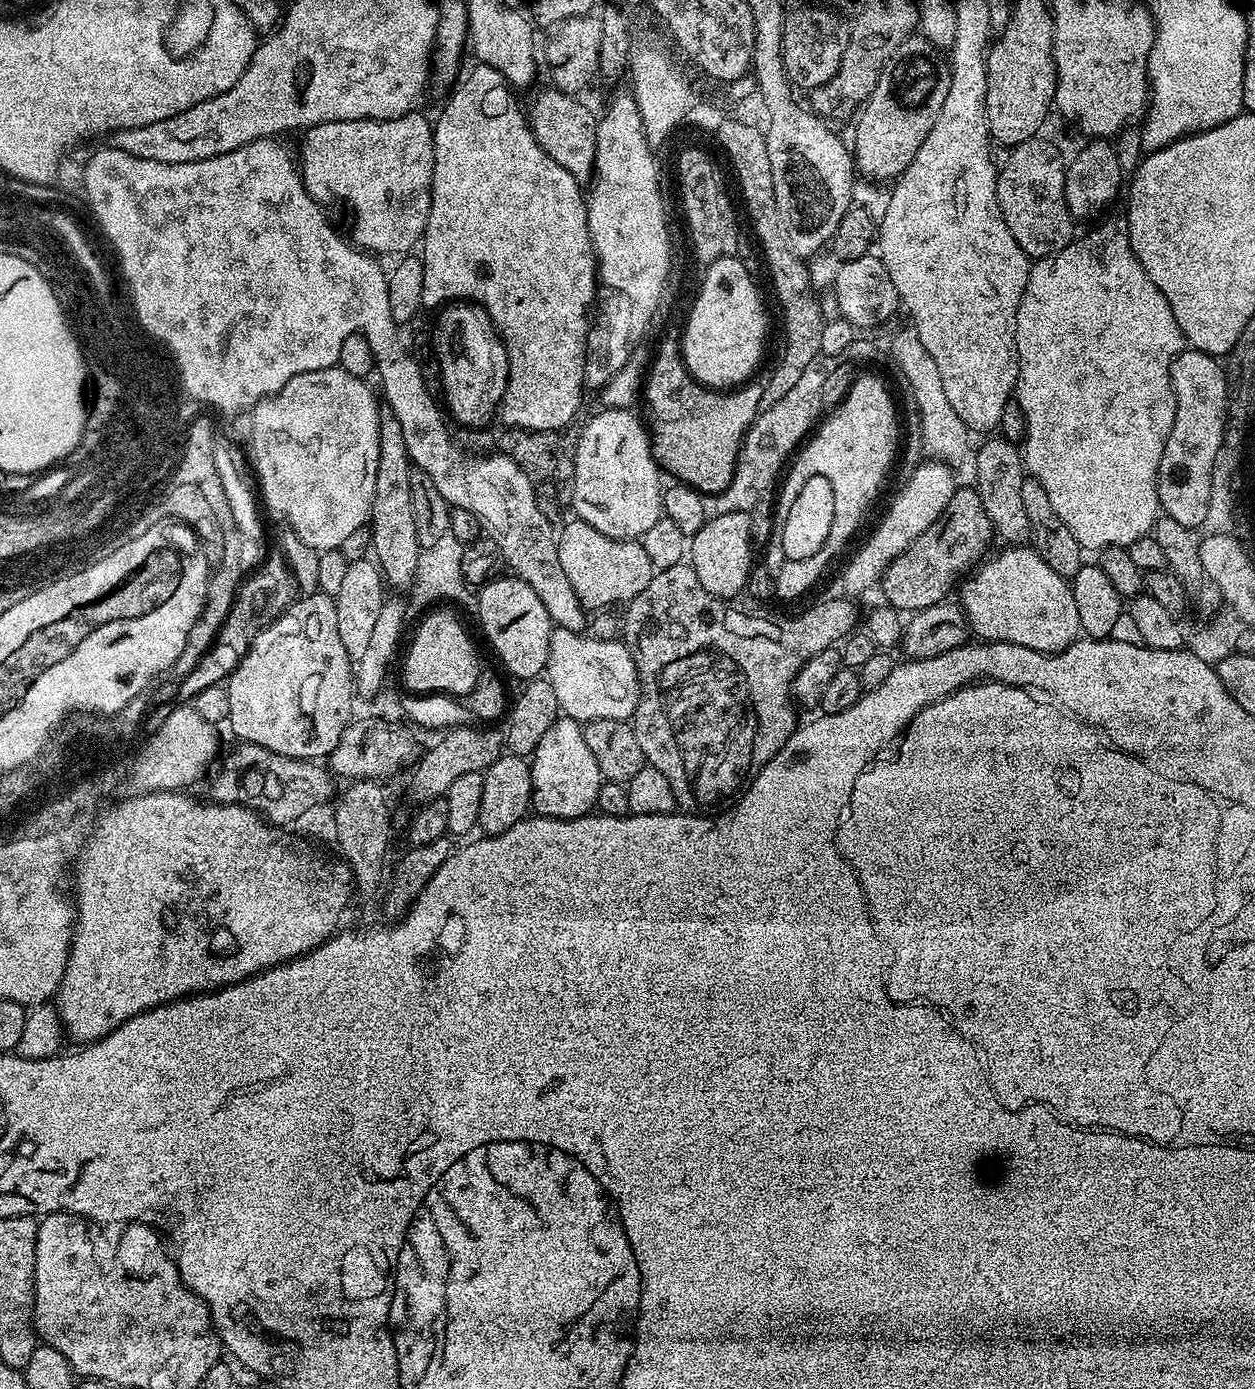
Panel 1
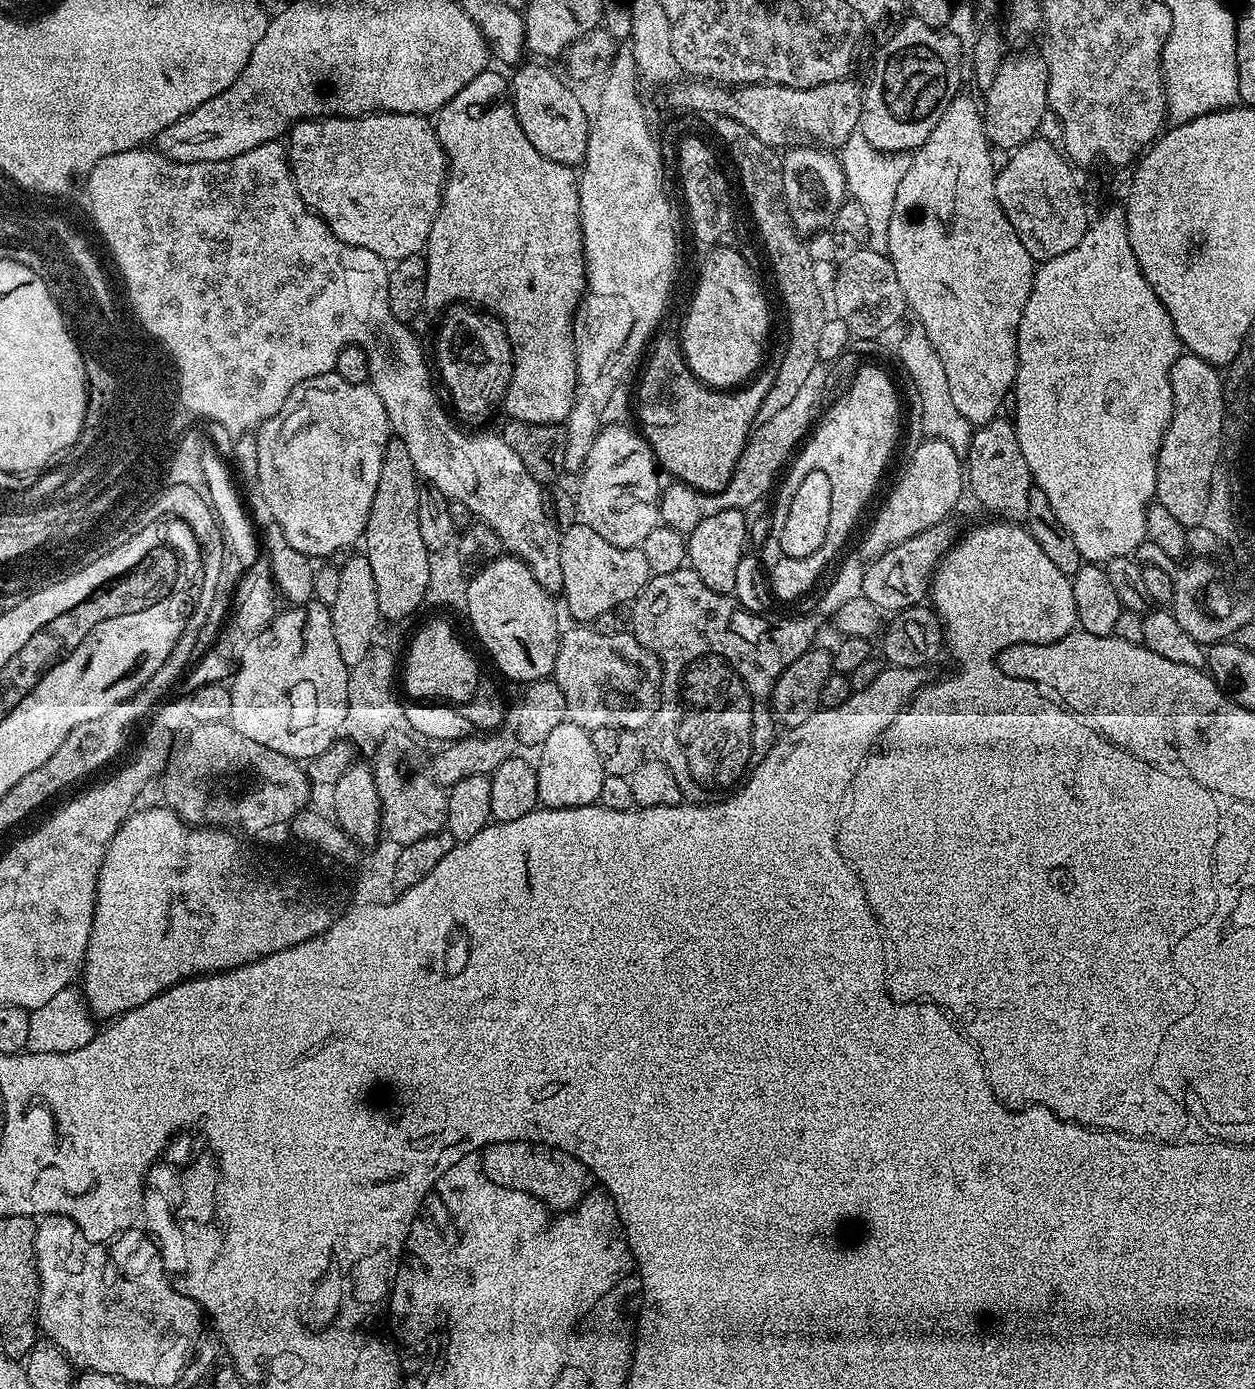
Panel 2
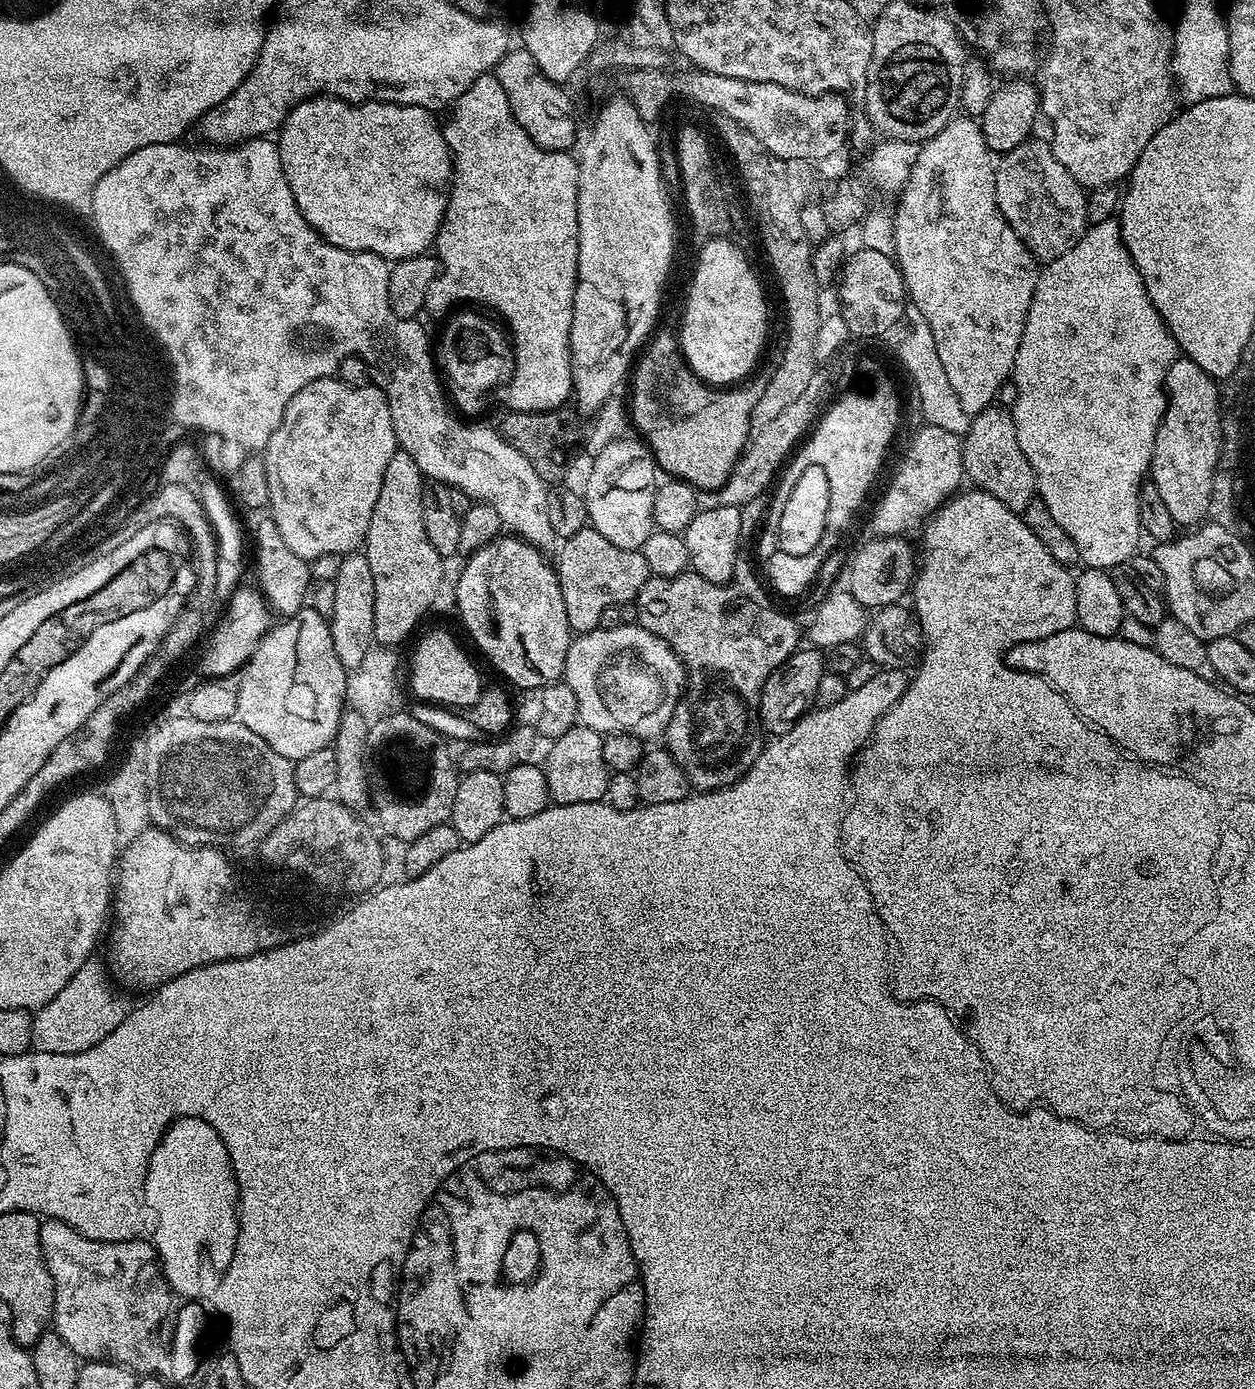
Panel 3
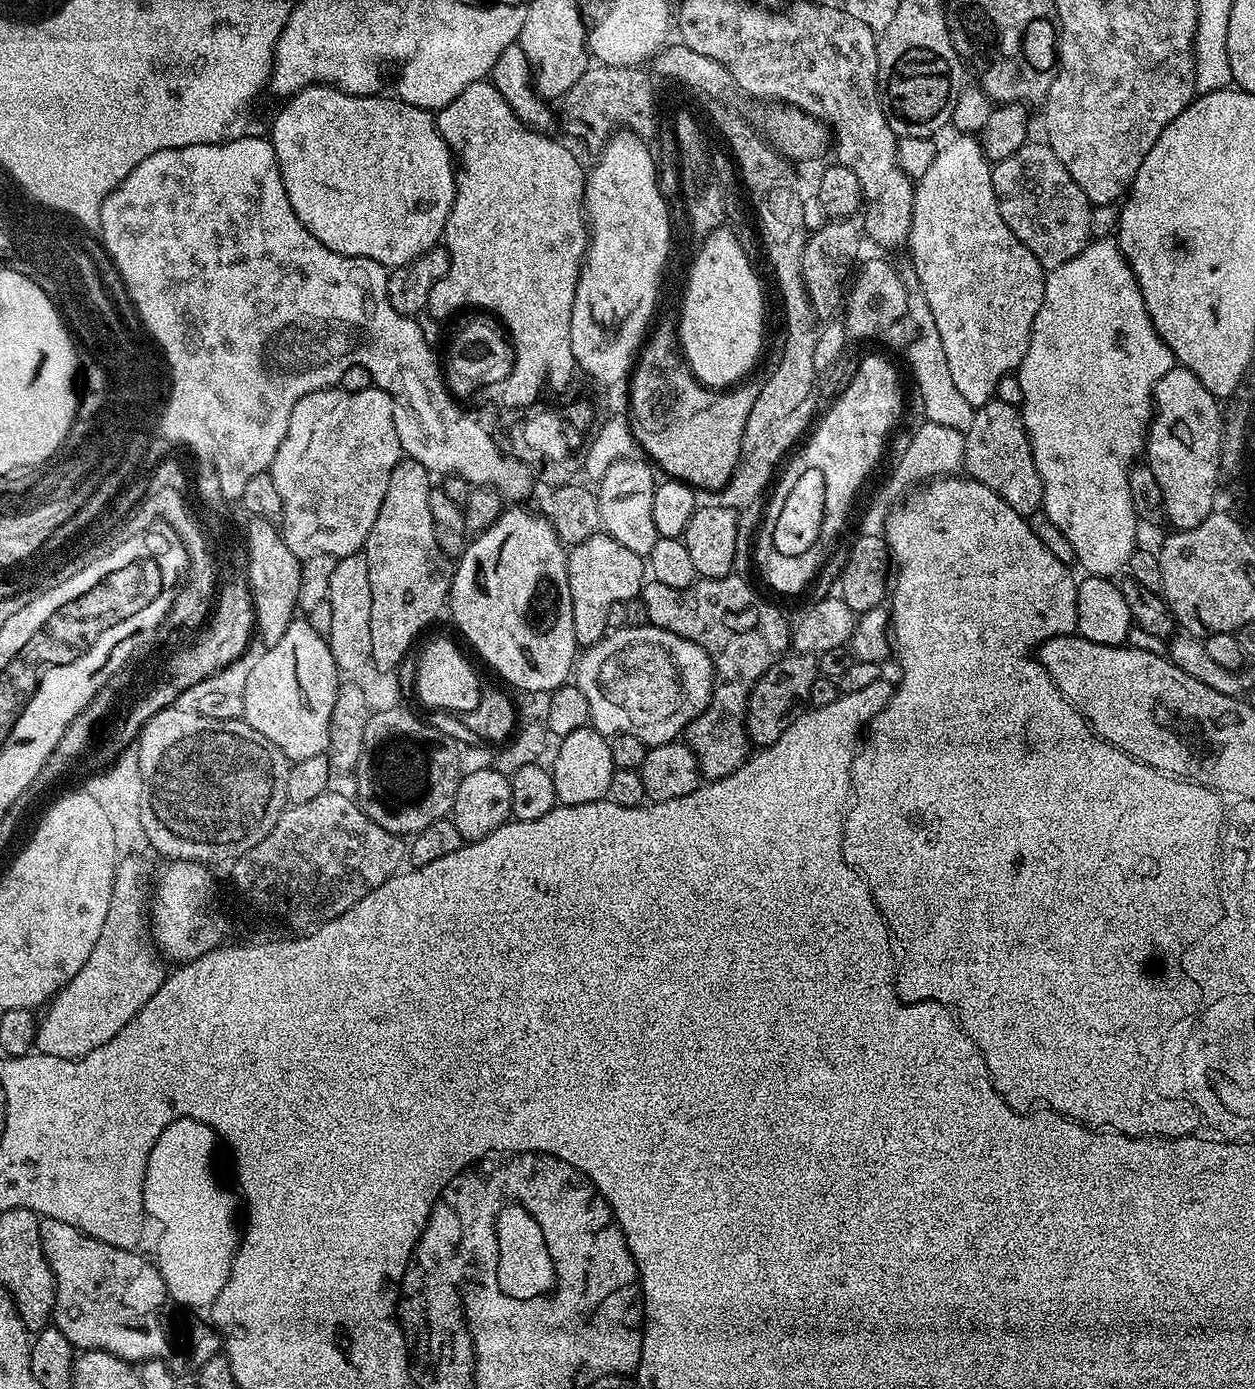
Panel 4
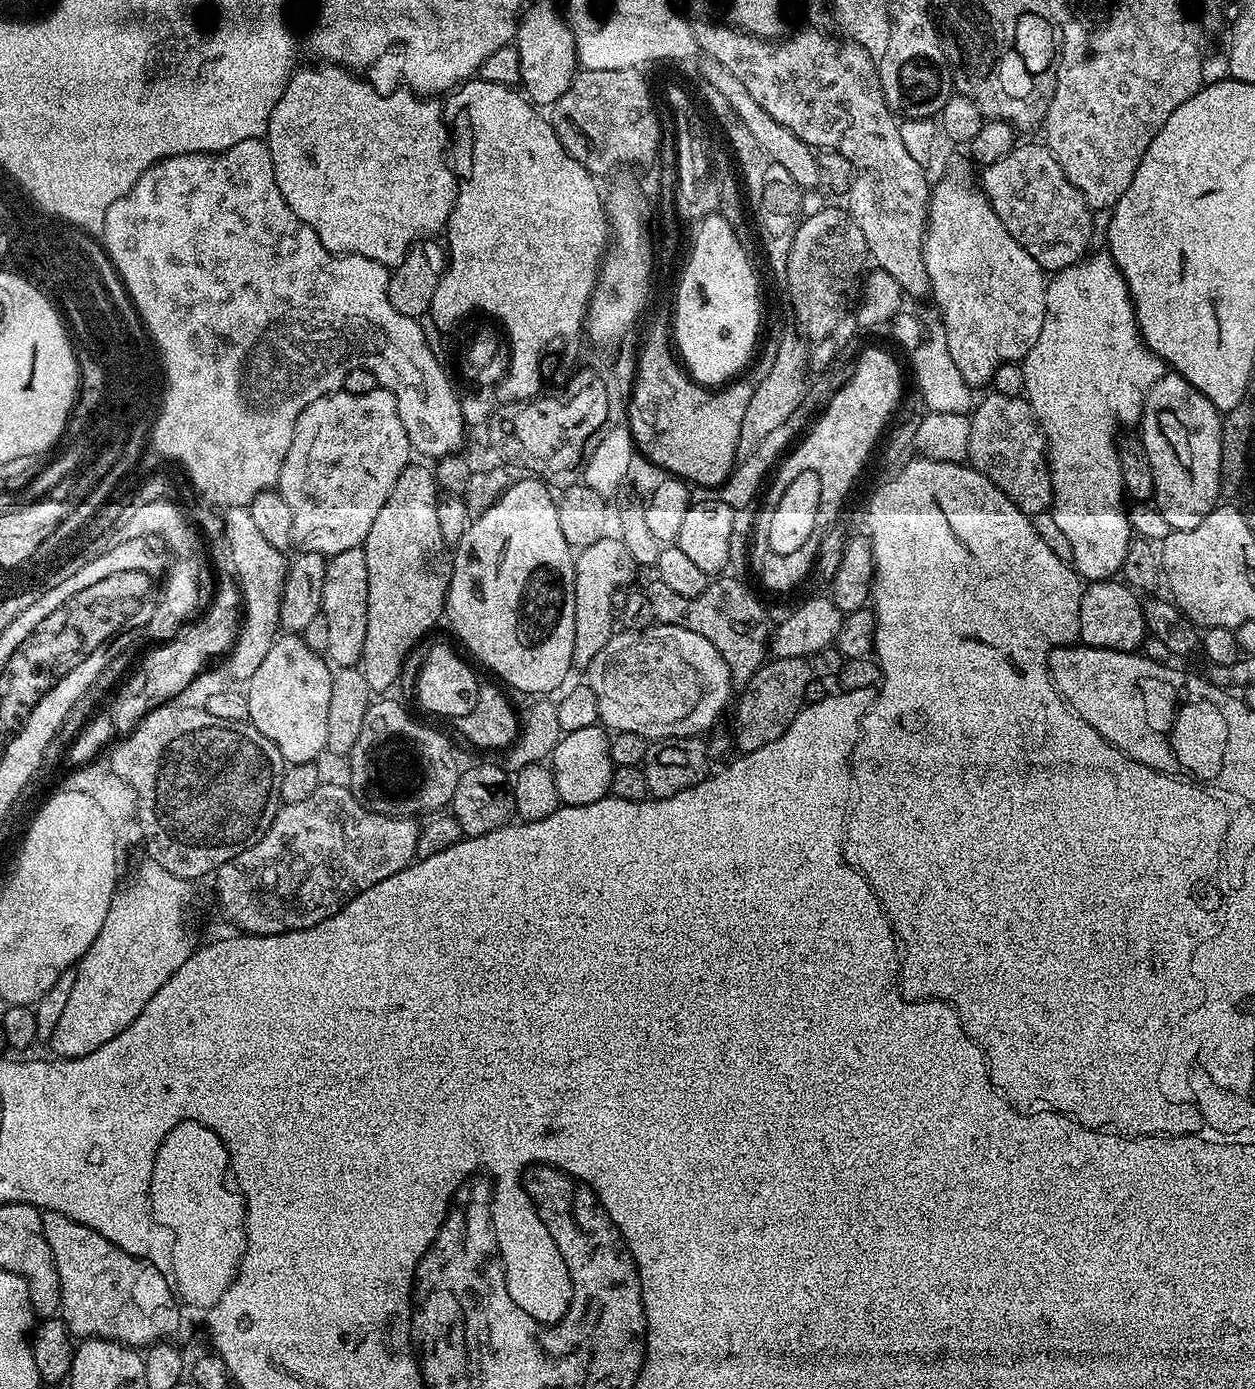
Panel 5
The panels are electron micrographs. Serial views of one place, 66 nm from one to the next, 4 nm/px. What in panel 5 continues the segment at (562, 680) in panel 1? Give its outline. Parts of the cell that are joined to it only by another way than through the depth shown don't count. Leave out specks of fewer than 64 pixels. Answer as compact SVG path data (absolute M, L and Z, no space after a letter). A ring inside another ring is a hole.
M653 623L644 631L617 631L586 669L586 684L597 698L599 723L613 733L629 732L655 742L670 736L700 736L719 718L732 696L734 677L728 663L702 634L683 624Z

